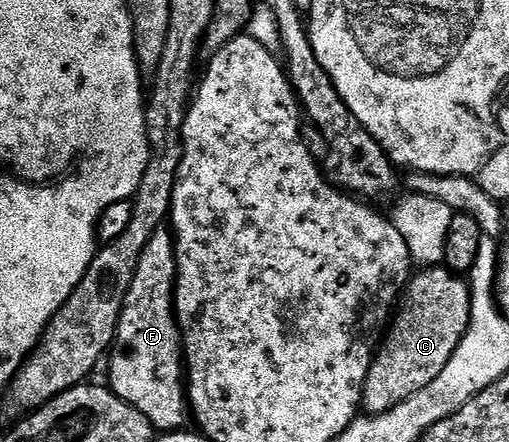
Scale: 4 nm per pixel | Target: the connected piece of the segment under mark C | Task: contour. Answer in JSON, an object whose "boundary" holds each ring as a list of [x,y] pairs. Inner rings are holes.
{"boundary":[[[446,267],[420,268],[408,280],[397,305],[397,312],[378,346],[369,375],[363,384],[363,400],[361,409],[368,416],[375,416],[405,403],[409,395],[417,395],[441,371],[445,371],[445,363],[453,359],[453,351],[457,351],[459,340],[465,335],[465,331],[471,322],[471,286],[460,274],[451,272]]]}

